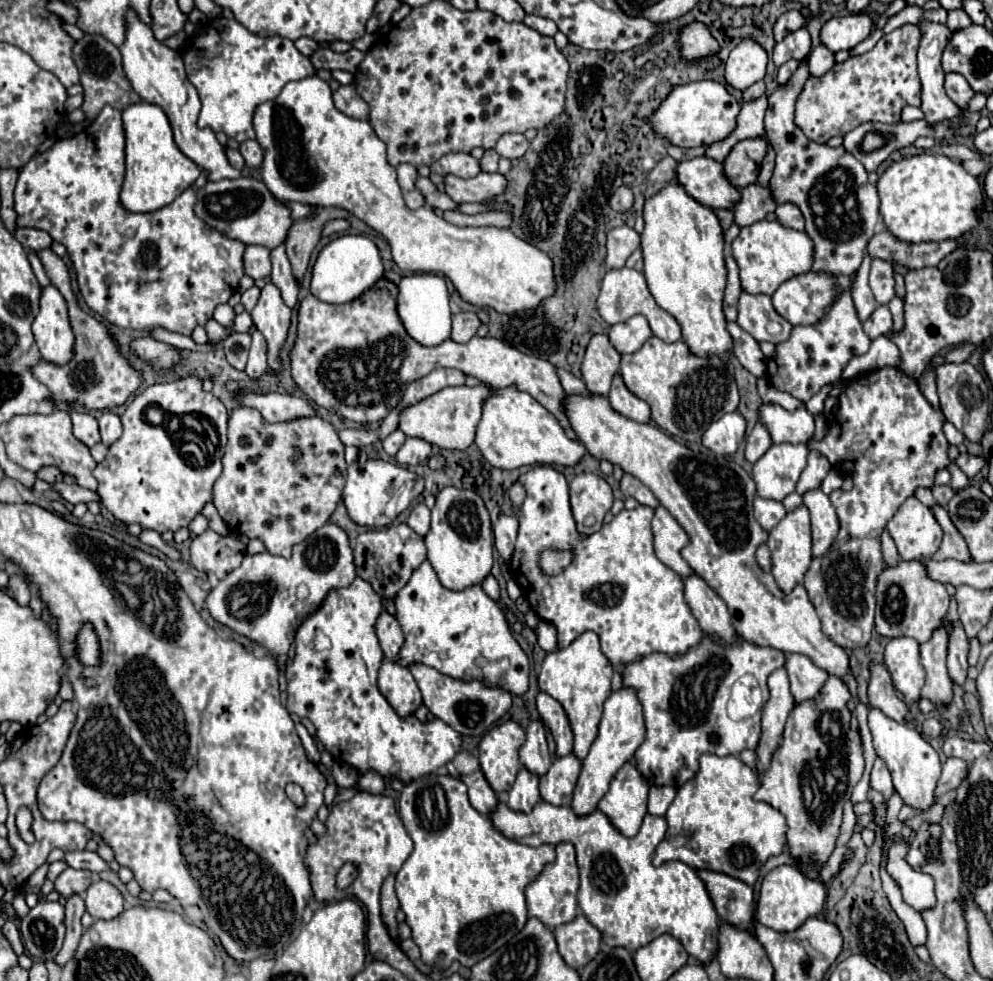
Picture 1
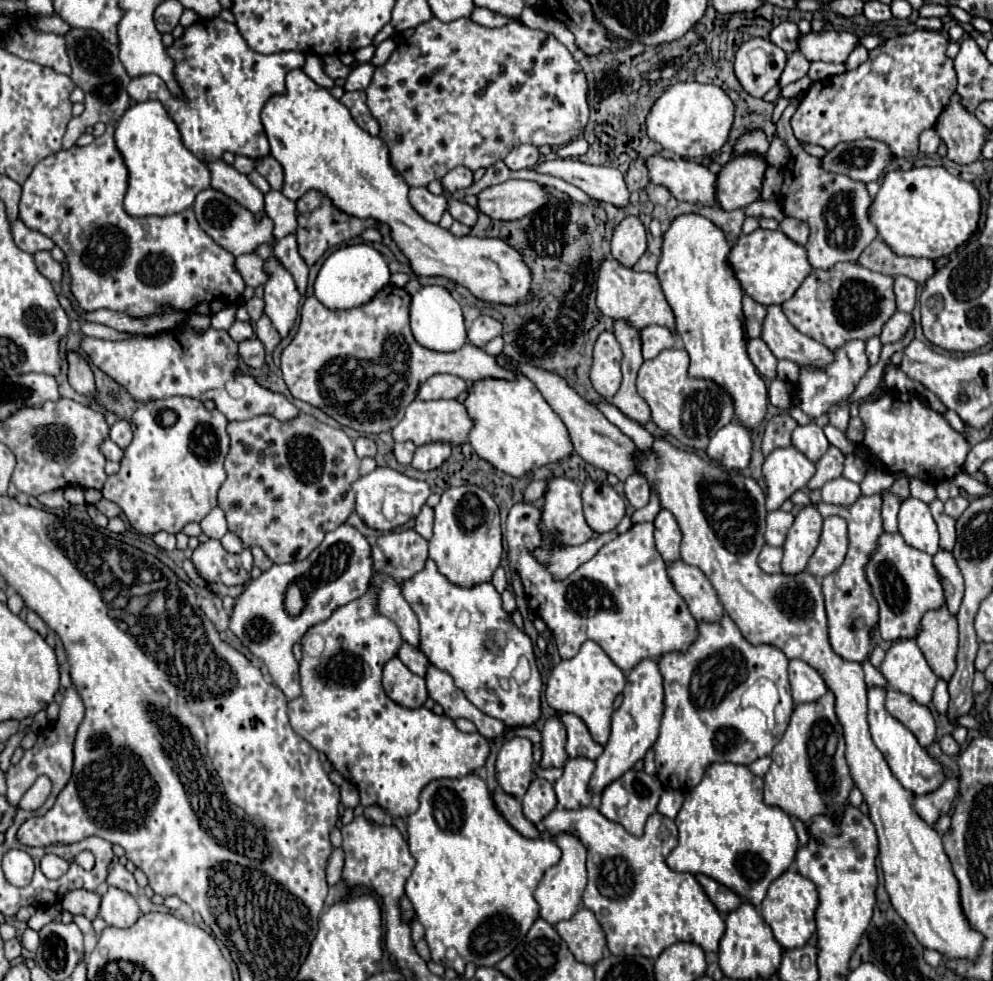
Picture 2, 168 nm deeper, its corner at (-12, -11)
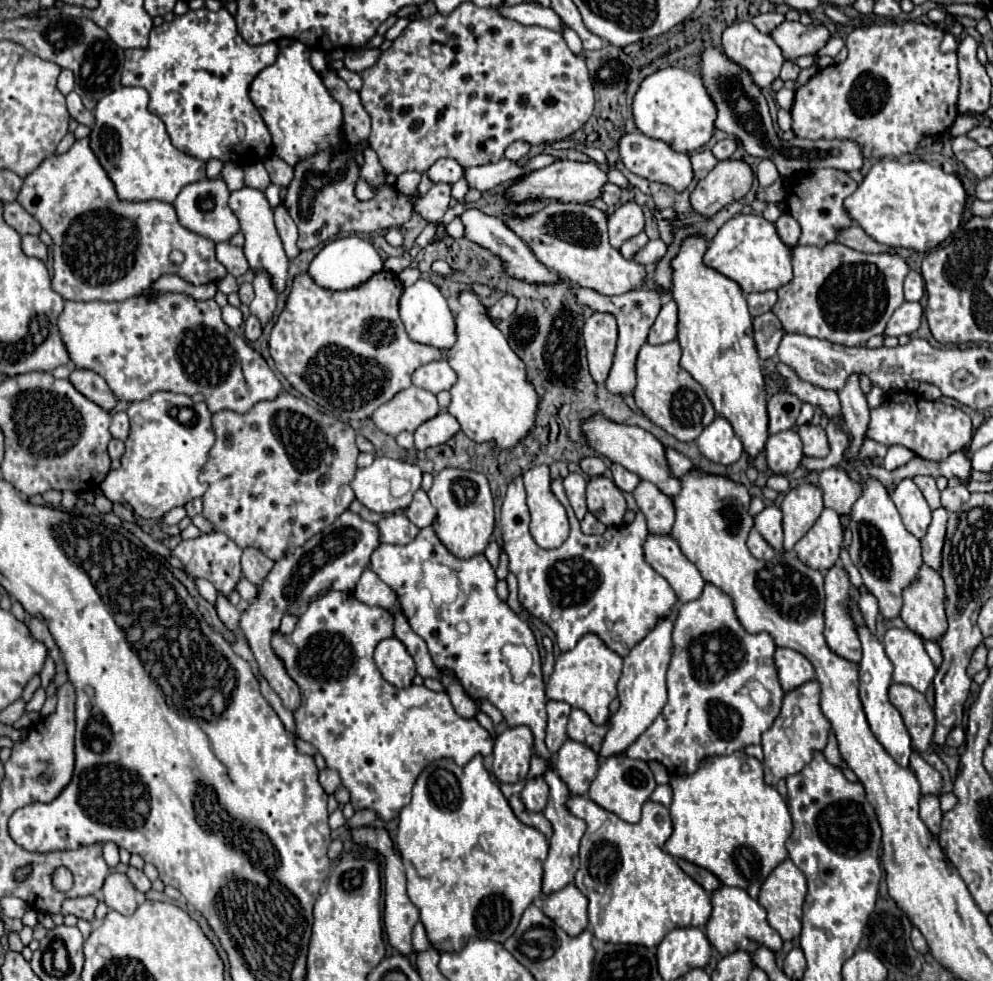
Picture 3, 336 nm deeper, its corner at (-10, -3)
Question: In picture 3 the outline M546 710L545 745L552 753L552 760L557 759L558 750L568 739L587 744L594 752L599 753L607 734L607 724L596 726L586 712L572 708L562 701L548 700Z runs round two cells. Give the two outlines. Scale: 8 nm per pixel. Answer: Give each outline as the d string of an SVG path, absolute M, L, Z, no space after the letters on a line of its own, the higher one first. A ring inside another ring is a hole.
M547 701L547 727L545 731L545 745L552 753L552 760L557 759L557 752L569 739L567 736L567 723L570 711L573 710L570 705L562 701Z
M573 708L570 711L567 723L567 736L575 742L587 744L594 752L599 753L607 730L607 724L596 726L596 724L592 723L586 712L578 708Z

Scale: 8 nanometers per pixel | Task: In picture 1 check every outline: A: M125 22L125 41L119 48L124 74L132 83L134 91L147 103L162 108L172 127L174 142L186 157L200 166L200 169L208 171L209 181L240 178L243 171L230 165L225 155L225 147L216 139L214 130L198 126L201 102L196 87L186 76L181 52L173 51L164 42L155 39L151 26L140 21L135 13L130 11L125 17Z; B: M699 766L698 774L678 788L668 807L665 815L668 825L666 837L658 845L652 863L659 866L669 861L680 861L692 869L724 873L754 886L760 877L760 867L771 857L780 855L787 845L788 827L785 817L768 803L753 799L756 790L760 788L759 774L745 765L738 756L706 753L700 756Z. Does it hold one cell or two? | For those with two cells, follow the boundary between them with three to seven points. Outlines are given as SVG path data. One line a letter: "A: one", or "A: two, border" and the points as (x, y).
A: one
B: one

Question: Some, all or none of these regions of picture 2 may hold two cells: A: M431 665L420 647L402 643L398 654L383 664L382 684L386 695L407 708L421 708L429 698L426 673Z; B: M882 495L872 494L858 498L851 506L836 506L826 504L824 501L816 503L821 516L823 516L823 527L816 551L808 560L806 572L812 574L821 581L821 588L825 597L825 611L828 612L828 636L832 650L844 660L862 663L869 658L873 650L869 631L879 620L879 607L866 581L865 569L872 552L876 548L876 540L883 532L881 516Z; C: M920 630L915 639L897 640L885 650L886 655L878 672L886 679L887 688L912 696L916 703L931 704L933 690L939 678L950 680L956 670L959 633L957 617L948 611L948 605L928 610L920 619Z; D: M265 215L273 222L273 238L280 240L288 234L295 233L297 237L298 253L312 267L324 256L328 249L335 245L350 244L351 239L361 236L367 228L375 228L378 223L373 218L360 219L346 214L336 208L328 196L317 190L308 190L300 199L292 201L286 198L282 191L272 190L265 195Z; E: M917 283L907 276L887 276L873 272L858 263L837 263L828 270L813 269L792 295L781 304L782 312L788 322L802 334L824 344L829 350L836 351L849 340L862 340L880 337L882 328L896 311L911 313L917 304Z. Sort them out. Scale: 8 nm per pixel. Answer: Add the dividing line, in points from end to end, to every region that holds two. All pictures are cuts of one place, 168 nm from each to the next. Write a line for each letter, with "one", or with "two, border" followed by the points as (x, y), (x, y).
A: two, border (397, 655), (410, 670), (424, 678)
B: two, border (823, 518), (834, 514), (845, 519), (848, 545), (844, 559), (839, 566), (820, 580)
C: two, border (915, 638), (915, 643), (925, 661), (939, 677)
D: two, border (295, 201), (295, 217), (295, 232)
E: two, border (895, 277), (893, 291), (895, 293), (897, 310)

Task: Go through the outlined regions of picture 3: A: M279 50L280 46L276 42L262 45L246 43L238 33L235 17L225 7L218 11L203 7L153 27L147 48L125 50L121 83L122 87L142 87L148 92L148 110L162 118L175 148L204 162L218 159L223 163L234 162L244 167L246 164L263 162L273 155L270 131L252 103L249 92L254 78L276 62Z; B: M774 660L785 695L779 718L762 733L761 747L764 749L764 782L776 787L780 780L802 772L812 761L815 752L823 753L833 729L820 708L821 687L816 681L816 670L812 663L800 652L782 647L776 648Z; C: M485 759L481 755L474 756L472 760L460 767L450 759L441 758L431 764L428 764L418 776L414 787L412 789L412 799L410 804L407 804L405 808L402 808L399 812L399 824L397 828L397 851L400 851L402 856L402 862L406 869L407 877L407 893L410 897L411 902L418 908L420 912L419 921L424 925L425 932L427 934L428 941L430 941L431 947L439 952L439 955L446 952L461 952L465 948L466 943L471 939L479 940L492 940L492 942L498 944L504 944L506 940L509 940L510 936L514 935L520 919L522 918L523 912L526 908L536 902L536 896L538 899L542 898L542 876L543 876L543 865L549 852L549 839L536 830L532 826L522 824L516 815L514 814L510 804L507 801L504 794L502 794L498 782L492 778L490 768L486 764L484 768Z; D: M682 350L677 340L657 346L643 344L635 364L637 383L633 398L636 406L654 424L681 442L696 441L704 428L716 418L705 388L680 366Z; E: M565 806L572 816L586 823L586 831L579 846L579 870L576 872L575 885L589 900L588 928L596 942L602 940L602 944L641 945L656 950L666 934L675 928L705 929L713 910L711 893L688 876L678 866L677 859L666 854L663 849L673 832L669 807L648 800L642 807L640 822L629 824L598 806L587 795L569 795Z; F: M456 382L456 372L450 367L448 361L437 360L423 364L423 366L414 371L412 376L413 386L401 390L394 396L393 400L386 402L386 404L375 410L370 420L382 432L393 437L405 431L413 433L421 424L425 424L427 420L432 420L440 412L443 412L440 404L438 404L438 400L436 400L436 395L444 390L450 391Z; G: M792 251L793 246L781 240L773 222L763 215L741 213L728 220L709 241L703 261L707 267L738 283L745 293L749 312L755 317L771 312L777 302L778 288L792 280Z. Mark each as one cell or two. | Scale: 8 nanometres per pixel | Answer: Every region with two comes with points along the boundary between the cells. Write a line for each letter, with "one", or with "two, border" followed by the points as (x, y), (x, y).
A: one
B: two, border (815, 680), (806, 681), (798, 687), (784, 692)
C: one
D: one
E: one
F: two, border (413, 386), (417, 385), (427, 389), (435, 395)
G: two, border (776, 291), (758, 291), (745, 295)

